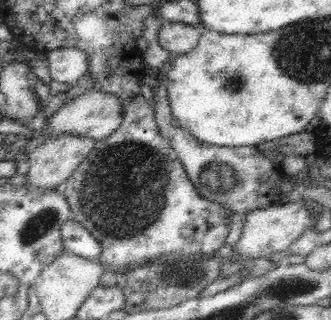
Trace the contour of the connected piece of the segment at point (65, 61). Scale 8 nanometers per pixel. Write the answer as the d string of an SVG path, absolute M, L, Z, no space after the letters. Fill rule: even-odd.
M59 48L46 54L46 67L51 80L75 84L87 73L87 55L77 48Z

